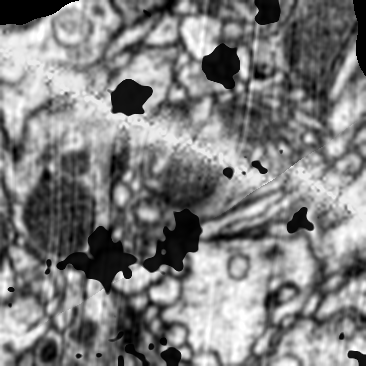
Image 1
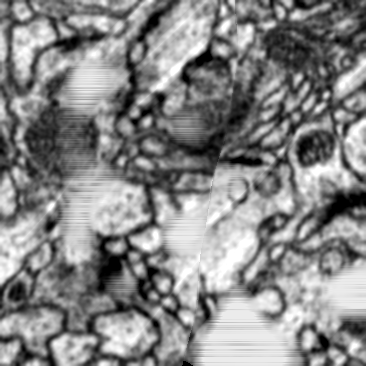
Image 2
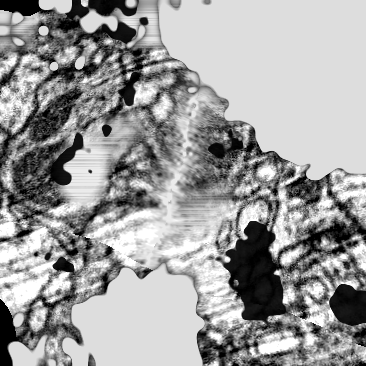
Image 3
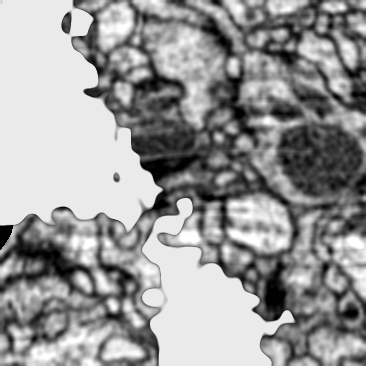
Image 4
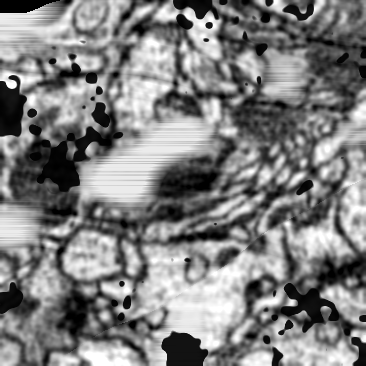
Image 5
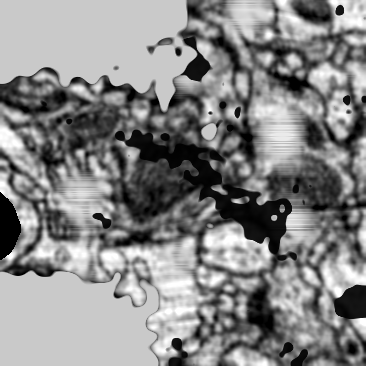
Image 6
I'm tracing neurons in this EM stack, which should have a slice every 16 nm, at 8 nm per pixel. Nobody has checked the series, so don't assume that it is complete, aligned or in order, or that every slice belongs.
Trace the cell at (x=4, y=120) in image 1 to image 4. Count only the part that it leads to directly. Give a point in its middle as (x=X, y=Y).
(x=321, y=52)

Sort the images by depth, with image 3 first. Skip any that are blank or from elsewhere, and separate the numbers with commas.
3, 6, 4, 2, 5, 1

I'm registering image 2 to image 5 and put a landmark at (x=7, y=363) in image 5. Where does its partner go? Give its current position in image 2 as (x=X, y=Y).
(x=46, y=332)

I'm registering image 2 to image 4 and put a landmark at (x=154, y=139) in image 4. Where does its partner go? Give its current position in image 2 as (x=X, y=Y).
(x=216, y=125)

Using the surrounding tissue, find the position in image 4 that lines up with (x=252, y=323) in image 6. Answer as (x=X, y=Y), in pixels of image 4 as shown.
(x=269, y=310)

